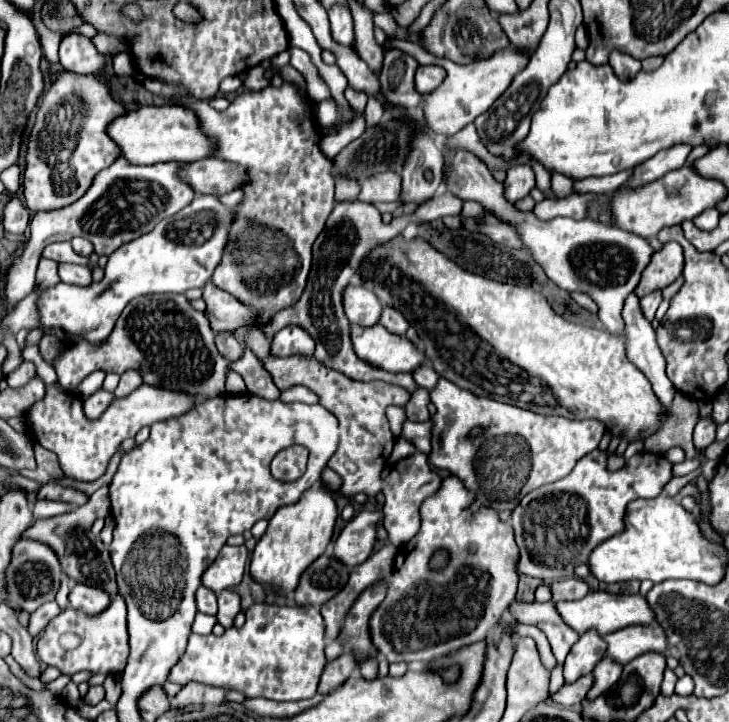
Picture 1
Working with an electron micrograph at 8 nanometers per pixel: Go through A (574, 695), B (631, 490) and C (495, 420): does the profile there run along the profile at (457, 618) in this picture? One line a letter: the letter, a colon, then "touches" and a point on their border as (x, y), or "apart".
A: apart
B: touches (517, 546)
C: touches (474, 493)

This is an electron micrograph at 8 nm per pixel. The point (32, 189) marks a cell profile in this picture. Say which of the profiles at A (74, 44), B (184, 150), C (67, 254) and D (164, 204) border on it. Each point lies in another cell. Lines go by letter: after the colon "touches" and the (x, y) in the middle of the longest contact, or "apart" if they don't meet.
A: touches (82, 74)
B: touches (108, 134)
C: apart
D: touches (89, 187)

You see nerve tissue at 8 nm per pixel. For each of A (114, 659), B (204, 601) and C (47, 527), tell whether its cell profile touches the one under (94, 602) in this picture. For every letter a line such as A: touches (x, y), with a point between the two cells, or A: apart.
A: touches (90, 615)
B: apart
C: touches (93, 587)

